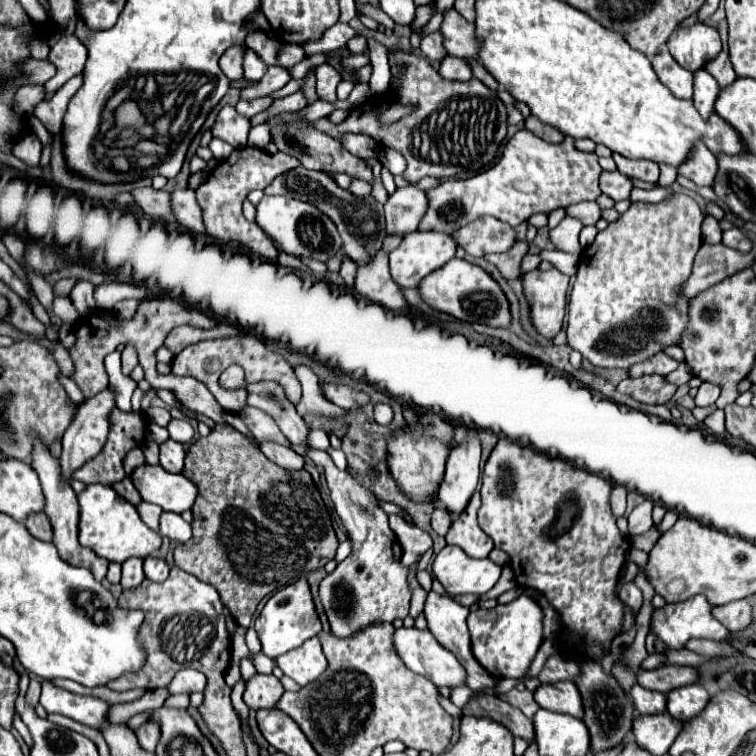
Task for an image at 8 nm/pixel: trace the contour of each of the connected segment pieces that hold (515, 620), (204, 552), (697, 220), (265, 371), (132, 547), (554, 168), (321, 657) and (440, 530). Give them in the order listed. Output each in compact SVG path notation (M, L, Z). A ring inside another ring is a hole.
M527 594L517 596L509 604L497 604L491 610L479 608L469 614L467 626L475 658L495 678L521 678L531 666L539 646L543 644L543 610Z
M215 424L207 438L193 442L185 456L183 476L199 488L193 506L197 524L193 524L193 538L175 548L175 564L205 584L215 586L239 626L249 628L257 604L267 594L295 582L305 572L323 568L335 558L339 542L315 482L297 480L297 470L287 470L267 460L259 446L233 426Z
M673 194L673 196L669 196L669 200L663 200L659 204L645 204L645 202L631 204L629 210L623 216L619 216L619 220L611 222L603 232L599 232L595 242L581 252L577 278L575 278L575 284L573 284L571 298L569 298L567 346L571 346L573 350L581 352L581 356L587 358L597 368L629 368L631 364L647 360L649 356L653 356L653 352L661 352L665 346L677 344L677 340L681 338L681 332L687 328L687 304L689 304L689 300L677 296L677 290L679 290L679 284L689 276L693 258L695 258L695 254L697 254L697 250L701 246L701 224L703 224L703 218L705 218L705 212L703 212L703 208L699 206L699 202L693 196L689 196L689 194Z
M239 334L239 336L231 336L231 338L217 338L217 340L203 340L203 342L197 342L197 344L191 344L187 346L185 350L181 350L177 354L177 358L173 360L173 374L177 376L193 376L197 380L201 380L209 392L215 396L215 400L227 410L227 412L239 412L247 402L247 388L237 388L237 390L229 390L229 388L223 388L219 384L219 376L225 368L229 368L231 364L237 364L245 370L245 382L251 384L251 382L259 382L259 380L277 380L289 400L293 400L295 404L299 402L301 398L301 384L293 372L293 368L287 364L287 360L275 352L271 352L263 340L251 336L251 334Z
M89 484L79 494L81 518L79 518L79 542L85 548L91 548L97 556L123 564L125 560L137 556L147 558L161 548L159 532L151 530L139 516L137 508L131 502L121 498L111 486L105 484Z
M523 128L505 144L503 156L493 168L465 180L441 180L439 186L425 190L429 208L419 222L419 230L453 234L481 216L493 216L505 224L519 226L537 212L549 214L555 208L595 200L602 193L599 190L601 172L597 154L577 150L575 138L565 136L563 142L551 144Z
M317 636L305 640L299 648L289 650L277 658L277 666L283 670L283 674L293 678L299 686L307 686L309 682L317 680L327 670L327 664L329 662Z
M437 506L431 520L433 520L433 530L435 530L439 536L445 536L447 530L449 530L449 526L451 526L451 516L445 512L445 508Z

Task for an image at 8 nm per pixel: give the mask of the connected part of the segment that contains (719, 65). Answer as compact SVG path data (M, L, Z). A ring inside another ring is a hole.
M721 52L721 56L709 60L709 64L705 66L705 70L707 70L707 72L709 72L717 82L719 82L721 88L731 86L731 84L739 78L737 72L733 70L733 64L731 64L727 52Z

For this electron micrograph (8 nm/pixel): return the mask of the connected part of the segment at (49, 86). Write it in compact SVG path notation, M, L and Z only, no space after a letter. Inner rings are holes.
M61 36L59 42L49 52L49 62L55 64L57 74L49 82L43 84L43 90L53 92L77 72L83 72L87 56L87 49L79 42L79 38Z

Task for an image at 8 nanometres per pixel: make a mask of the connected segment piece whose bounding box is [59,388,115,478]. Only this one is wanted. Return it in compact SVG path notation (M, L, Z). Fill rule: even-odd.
M109 388L105 392L99 392L97 396L93 396L93 398L75 406L77 408L75 416L73 416L69 428L63 434L63 454L59 456L65 478L71 478L73 470L81 468L81 464L85 464L89 458L93 458L103 448L103 444L107 440L107 432L109 432L107 416L109 416L113 406L115 406L115 400L113 400L113 392Z

